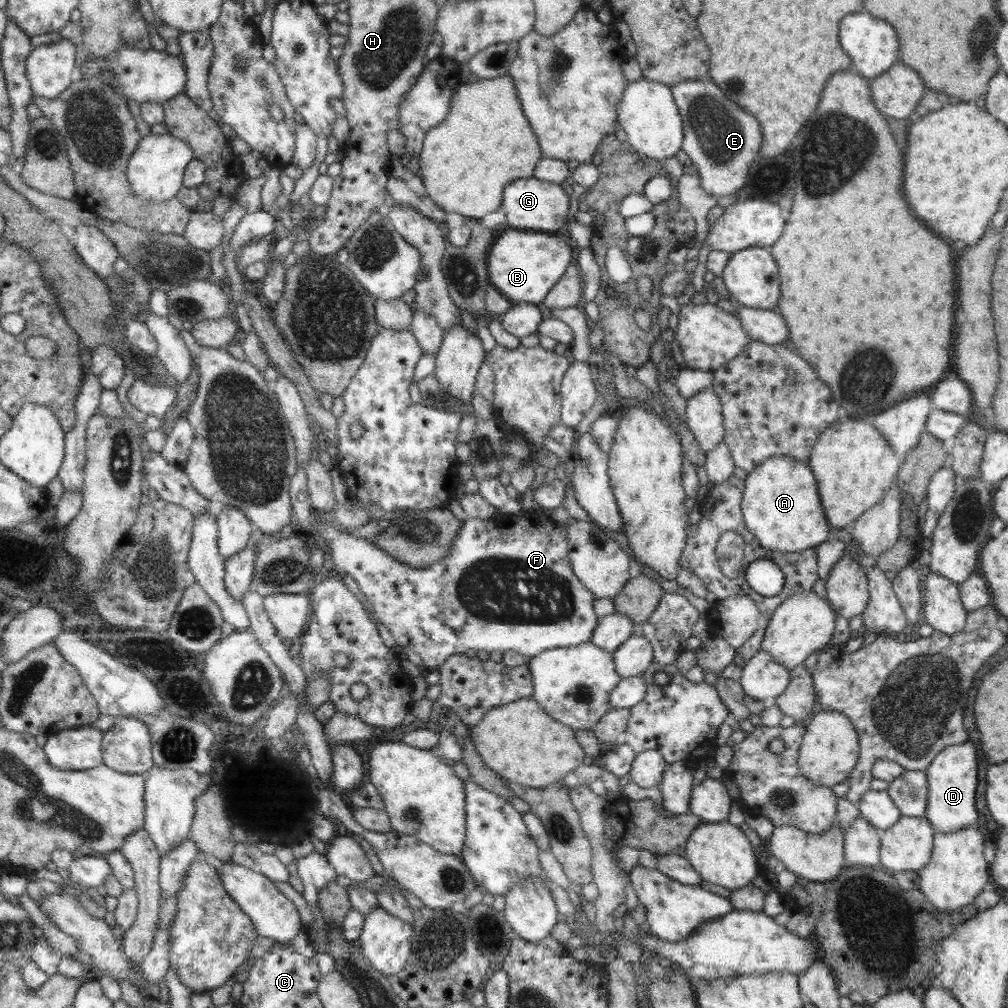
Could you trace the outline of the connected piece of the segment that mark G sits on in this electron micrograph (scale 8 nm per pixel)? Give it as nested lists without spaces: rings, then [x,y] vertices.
[[[535,177],[517,179],[504,187],[501,209],[511,228],[534,228],[547,233],[567,224],[570,197],[561,184],[543,182]]]

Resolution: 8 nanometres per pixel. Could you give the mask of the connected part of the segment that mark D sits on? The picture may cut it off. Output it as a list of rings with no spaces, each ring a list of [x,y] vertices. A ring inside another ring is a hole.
[[[974,742],[954,744],[943,748],[926,768],[928,804],[924,817],[932,823],[934,832],[956,832],[976,826],[976,786],[978,786],[978,754]]]

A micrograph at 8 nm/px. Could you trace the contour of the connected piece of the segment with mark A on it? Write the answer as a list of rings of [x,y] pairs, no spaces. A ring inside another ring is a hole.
[[[778,455],[764,460],[746,476],[741,509],[748,531],[769,551],[795,553],[828,540],[831,526],[808,463]]]

